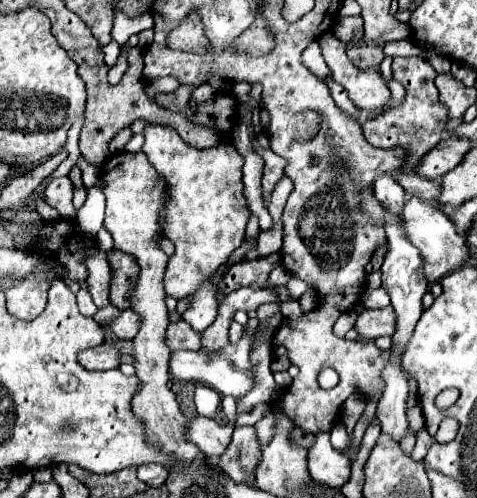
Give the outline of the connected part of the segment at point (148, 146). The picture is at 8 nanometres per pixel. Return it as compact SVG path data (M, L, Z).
M147 123L143 135L143 153L163 179L167 191L167 201L161 213L163 235L175 245L175 253L165 269L163 285L169 297L183 299L223 265L245 239L245 225L251 213L241 183L243 157L231 145L193 149L175 129L163 125Z

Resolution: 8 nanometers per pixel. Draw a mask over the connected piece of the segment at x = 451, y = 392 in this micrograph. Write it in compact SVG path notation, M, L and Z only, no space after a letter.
M445 389L437 396L436 405L439 409L447 409L457 401L458 397L459 391L457 389Z

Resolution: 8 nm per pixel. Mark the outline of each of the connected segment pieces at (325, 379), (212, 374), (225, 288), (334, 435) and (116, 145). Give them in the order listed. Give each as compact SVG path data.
M323 367L323 369L319 371L317 381L319 381L319 385L321 385L323 389L331 389L331 387L335 387L335 385L339 383L339 375L337 375L337 371L335 371L333 367Z
M243 333L243 337L233 345L225 345L217 351L171 351L169 357L169 373L177 381L197 381L205 383L211 389L219 391L221 395L241 397L245 391L251 389L251 375L249 375L249 351L251 351L251 335Z
M273 253L269 257L261 257L261 259L253 259L253 261L243 261L243 263L237 263L233 265L225 275L223 279L219 281L217 289L221 293L231 293L239 287L245 287L245 285L257 285L259 287L271 287L267 283L267 277L269 273L279 265L281 257L279 253Z
M337 425L331 429L331 445L339 451L345 451L349 447L351 439L349 439L349 433L347 433L347 427L345 425Z
M131 126L124 128L111 140L109 144L109 151L111 154L115 155L115 153L123 152L125 145L133 136Z

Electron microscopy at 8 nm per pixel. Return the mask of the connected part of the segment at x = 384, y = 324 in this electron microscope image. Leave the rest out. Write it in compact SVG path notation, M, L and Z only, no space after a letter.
M393 307L363 309L357 317L355 329L367 341L375 341L377 337L383 337L383 335L393 335L395 331Z

